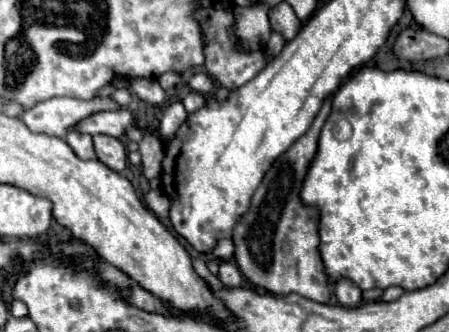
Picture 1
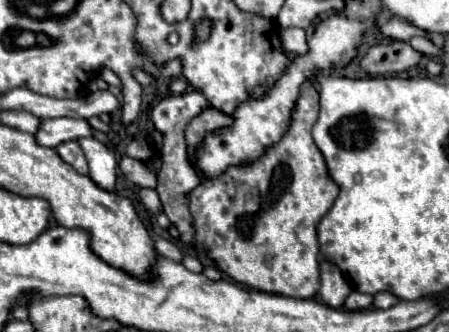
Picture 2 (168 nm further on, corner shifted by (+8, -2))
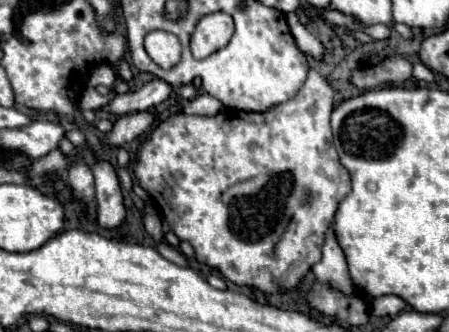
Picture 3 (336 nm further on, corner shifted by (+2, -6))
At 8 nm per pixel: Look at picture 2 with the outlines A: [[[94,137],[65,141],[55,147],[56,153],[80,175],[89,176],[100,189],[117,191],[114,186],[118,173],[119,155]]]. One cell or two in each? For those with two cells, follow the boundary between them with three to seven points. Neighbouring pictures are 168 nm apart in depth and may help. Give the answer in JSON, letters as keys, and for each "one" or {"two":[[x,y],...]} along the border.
{"A":{"two":[[76,140],[88,165],[89,175]]}}

